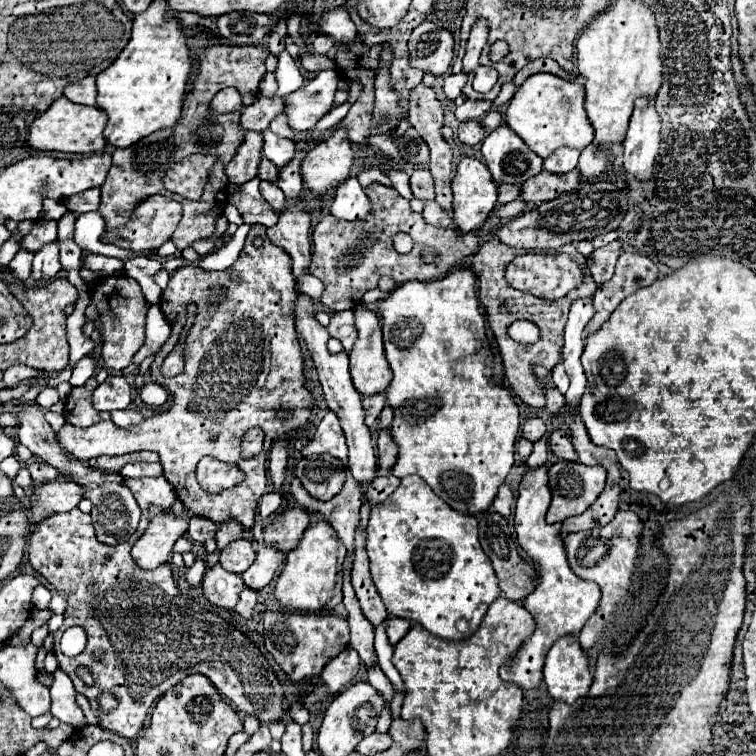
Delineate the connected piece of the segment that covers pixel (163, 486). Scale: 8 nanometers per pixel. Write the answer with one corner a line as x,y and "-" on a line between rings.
127,478
127,486
133,492
139,508
141,508
141,522
137,532
145,532
149,526
149,504
171,508
171,504
177,500
173,486
163,478

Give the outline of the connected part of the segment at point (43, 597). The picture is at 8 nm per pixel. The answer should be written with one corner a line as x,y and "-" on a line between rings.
39,584
35,590
33,590
33,606
43,610
49,606
49,600
51,600
51,590
45,588
43,584

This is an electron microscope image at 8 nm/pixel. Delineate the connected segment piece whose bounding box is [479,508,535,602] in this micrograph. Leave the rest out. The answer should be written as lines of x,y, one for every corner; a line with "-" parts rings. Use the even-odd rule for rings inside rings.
489,508
483,514
479,514
479,540
481,540
481,546
483,546
485,554
491,558
493,568
495,568
495,572
499,576
499,588
501,588
501,592
509,600
515,600
515,602
523,600
533,590
535,576
533,576
533,566
527,566
527,562
523,562
523,558
519,556
517,540
511,538
507,518
501,516
501,514
497,514
493,508

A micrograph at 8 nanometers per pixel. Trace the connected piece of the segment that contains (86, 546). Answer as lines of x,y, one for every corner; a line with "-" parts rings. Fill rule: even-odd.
79,508
47,516
43,522
35,524
33,532
27,536
31,566
57,590
69,594
65,624
53,634
53,650
61,670
69,674
77,692
85,694
91,708
97,710
99,724
123,738
137,738
151,704
191,674
207,676
217,686
219,694
263,724
285,720
283,686
259,646
219,614
183,596
173,582
169,564
149,572
139,568
131,558
133,544
135,540
127,540
109,546
89,536
89,514
83,514
-
91,580
99,586
97,596
87,596
87,582
-
75,624
87,630
89,642
79,656
65,658
59,650
59,638
-
95,652
101,652
99,660
-
81,664
93,672
95,686
85,686
77,678
75,668
-
103,690
113,692
119,700
119,706
109,714
101,712
95,700

